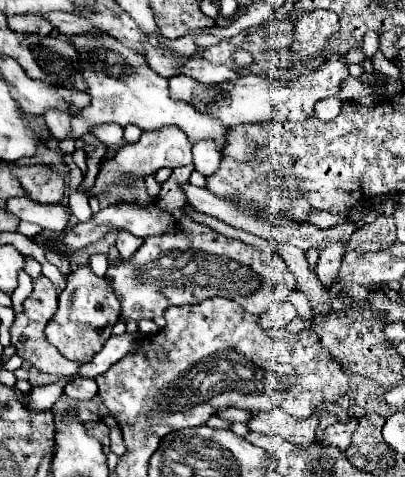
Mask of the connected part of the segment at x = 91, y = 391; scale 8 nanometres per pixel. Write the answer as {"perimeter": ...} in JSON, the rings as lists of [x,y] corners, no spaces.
{"perimeter":[[[76,378],[74,382],[66,384],[64,394],[74,400],[92,400],[98,394],[98,386],[92,378]]]}

